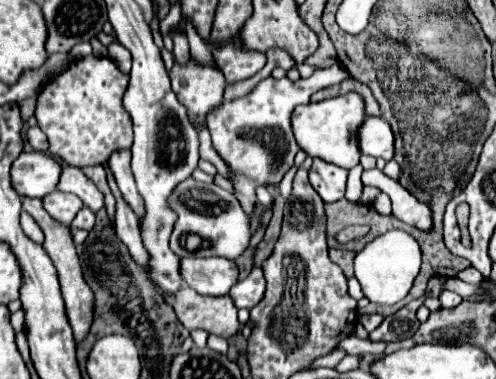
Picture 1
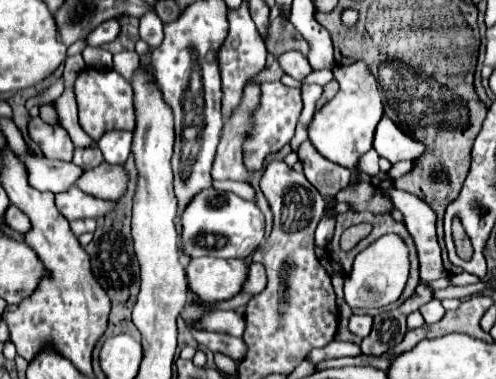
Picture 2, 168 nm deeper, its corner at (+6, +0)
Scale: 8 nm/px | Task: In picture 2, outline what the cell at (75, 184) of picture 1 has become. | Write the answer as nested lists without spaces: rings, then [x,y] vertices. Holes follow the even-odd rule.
[[[102,162],[94,170],[86,170],[84,176],[76,182],[86,194],[104,198],[104,200],[120,200],[128,188],[128,174],[126,168],[118,168],[114,164]]]

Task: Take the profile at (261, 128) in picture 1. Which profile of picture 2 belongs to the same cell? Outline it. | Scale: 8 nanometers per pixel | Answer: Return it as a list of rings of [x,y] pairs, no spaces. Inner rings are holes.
[[[264,82],[262,90],[264,92],[262,92],[260,108],[254,114],[254,128],[250,132],[250,138],[244,144],[244,164],[250,172],[260,170],[268,154],[278,152],[286,142],[292,140],[294,128],[302,112],[302,96],[298,88],[288,88],[282,82]]]

